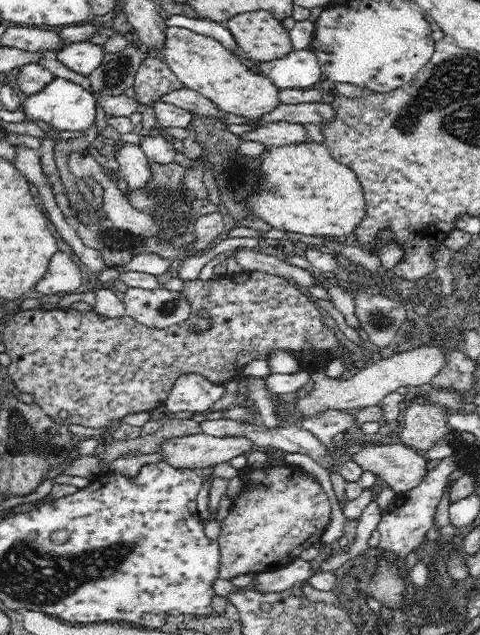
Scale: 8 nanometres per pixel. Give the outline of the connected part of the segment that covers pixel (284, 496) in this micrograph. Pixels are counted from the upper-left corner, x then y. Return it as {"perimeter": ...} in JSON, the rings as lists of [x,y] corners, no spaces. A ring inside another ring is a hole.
{"perimeter":[[[284,464],[283,466],[270,470],[268,470],[267,467],[254,468],[252,469],[252,472],[253,473],[247,478],[248,481],[244,481],[244,487],[242,488],[241,495],[235,500],[235,503],[232,504],[230,514],[221,521],[222,529],[217,539],[220,547],[220,579],[231,581],[232,578],[236,578],[236,576],[240,576],[240,574],[274,571],[277,568],[282,568],[290,564],[299,554],[302,554],[304,550],[308,550],[310,546],[314,546],[314,544],[320,542],[322,533],[331,520],[330,500],[320,484],[317,483],[317,481],[314,480],[309,474],[288,464]]]}

